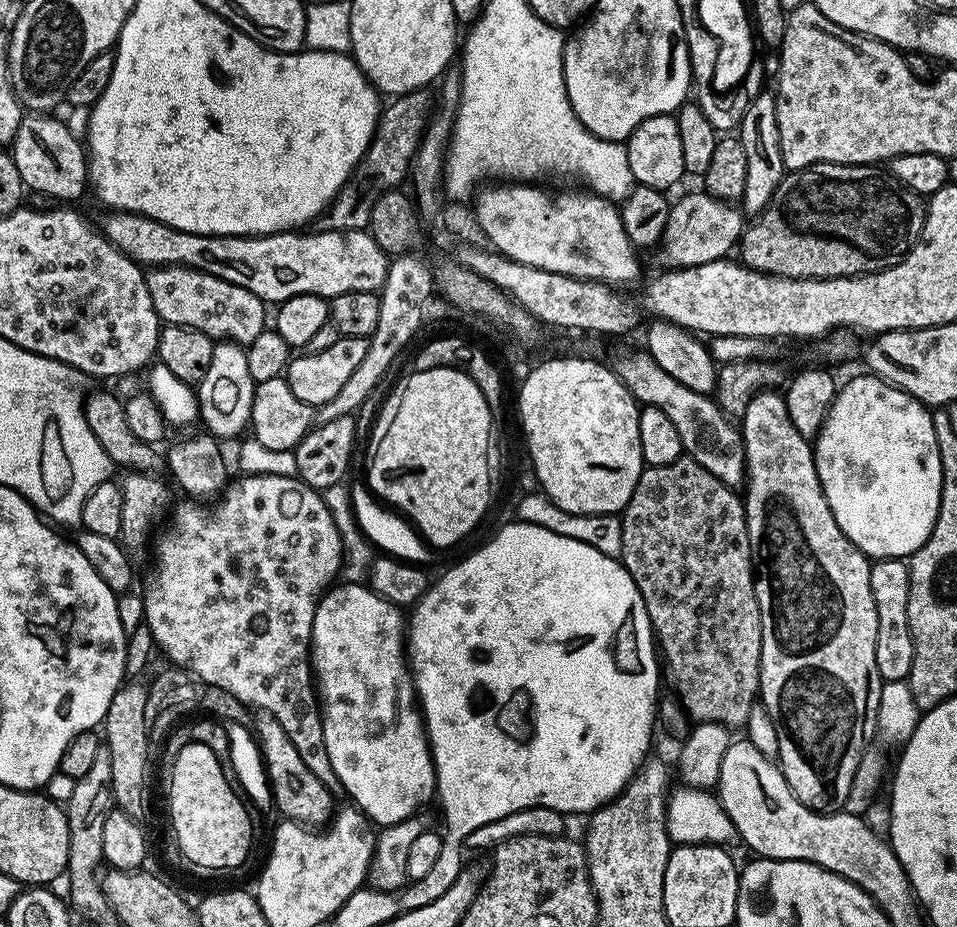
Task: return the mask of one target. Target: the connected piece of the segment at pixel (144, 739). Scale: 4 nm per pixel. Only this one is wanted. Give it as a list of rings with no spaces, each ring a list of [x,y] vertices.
[[[122,683],[114,694],[114,698],[110,698],[110,710],[106,710],[102,725],[102,744],[110,754],[112,799],[119,811],[135,818],[143,817],[144,799],[148,796],[148,748],[150,749],[150,741],[146,726],[147,697],[147,683]]]

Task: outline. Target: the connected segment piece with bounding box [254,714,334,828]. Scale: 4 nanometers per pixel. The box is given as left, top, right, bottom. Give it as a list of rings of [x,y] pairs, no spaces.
[[[260,714],[255,718],[257,720],[254,735],[260,745],[277,813],[282,813],[285,819],[311,828],[327,825],[334,815],[333,793],[325,784],[318,782],[318,778],[314,778],[314,774],[307,768],[306,762],[302,762],[302,754],[298,754],[294,742],[290,742],[290,734],[286,734],[286,730],[282,730],[282,726],[278,726],[274,717]]]

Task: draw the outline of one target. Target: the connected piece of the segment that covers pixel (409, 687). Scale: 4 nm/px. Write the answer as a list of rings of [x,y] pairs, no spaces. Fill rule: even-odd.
[[[340,584],[328,589],[316,606],[312,619],[312,639],[310,641],[310,663],[314,673],[314,684],[318,689],[318,703],[322,709],[324,721],[324,737],[326,738],[326,754],[330,754],[330,766],[334,766],[334,774],[340,780],[341,789],[346,793],[353,805],[359,808],[373,825],[387,826],[402,822],[408,816],[415,816],[429,799],[433,799],[436,790],[436,767],[432,761],[432,749],[428,747],[428,734],[424,731],[424,718],[418,707],[416,687],[412,685],[410,660],[406,655],[406,616],[399,607],[382,598],[371,587],[360,584]]]

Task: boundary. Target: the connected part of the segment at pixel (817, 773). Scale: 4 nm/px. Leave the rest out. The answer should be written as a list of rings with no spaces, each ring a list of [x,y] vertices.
[[[765,390],[763,392],[757,392],[752,400],[746,406],[742,417],[742,435],[744,437],[744,457],[746,458],[746,466],[748,467],[746,473],[746,489],[748,493],[743,493],[742,499],[744,502],[744,517],[746,518],[746,526],[748,527],[748,537],[750,538],[750,546],[752,547],[752,554],[754,557],[754,579],[756,582],[756,597],[758,598],[758,610],[760,611],[760,625],[762,626],[762,654],[760,655],[760,691],[758,693],[759,699],[762,701],[764,708],[770,714],[770,718],[774,718],[774,730],[778,730],[778,750],[780,755],[778,757],[778,763],[781,772],[784,773],[786,782],[790,786],[790,790],[797,796],[798,799],[807,806],[812,808],[816,812],[822,812],[825,814],[831,814],[834,812],[841,811],[846,802],[846,793],[850,790],[850,782],[854,782],[854,770],[858,770],[858,762],[862,758],[865,748],[869,747],[870,740],[868,735],[874,732],[876,728],[876,715],[878,714],[878,702],[880,701],[880,686],[881,679],[878,674],[878,661],[874,659],[874,642],[878,638],[878,614],[876,613],[876,607],[874,606],[874,594],[870,590],[870,570],[872,564],[870,563],[869,557],[864,555],[862,550],[858,550],[853,544],[846,538],[846,534],[842,534],[842,530],[838,526],[838,522],[834,518],[834,514],[830,510],[830,506],[826,502],[826,494],[822,490],[820,485],[820,479],[818,478],[818,470],[816,469],[816,458],[814,455],[813,445],[810,443],[809,437],[798,434],[798,430],[794,430],[794,422],[790,422],[790,414],[788,413],[788,407],[784,404],[783,395],[776,390]]]

